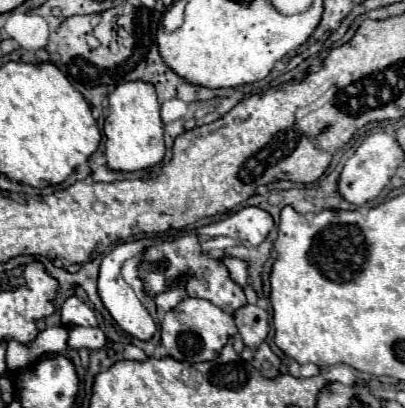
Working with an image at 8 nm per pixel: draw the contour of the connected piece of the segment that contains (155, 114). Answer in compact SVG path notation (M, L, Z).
M145 81L121 83L109 95L109 115L105 119L105 155L107 165L119 171L139 171L161 163L165 155L161 103L157 91Z

